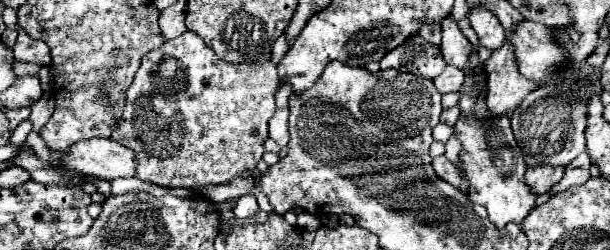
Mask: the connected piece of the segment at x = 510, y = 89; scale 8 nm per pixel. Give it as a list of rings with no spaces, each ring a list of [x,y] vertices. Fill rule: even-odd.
[[[509,42],[493,50],[483,70],[487,74],[485,102],[491,114],[511,114],[529,92],[539,88],[537,82],[527,80],[519,74]]]

